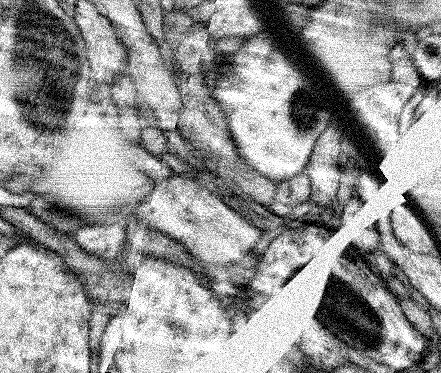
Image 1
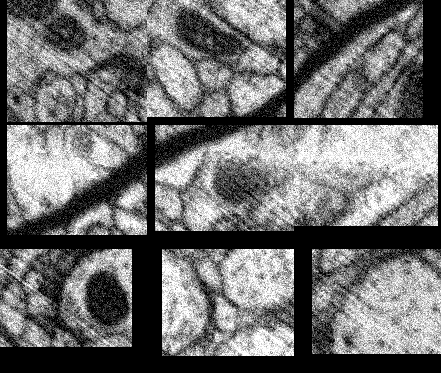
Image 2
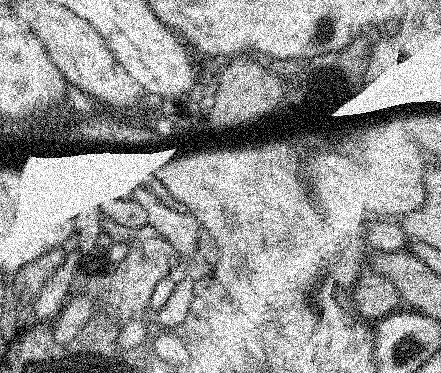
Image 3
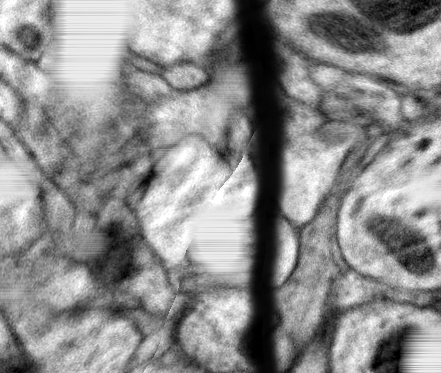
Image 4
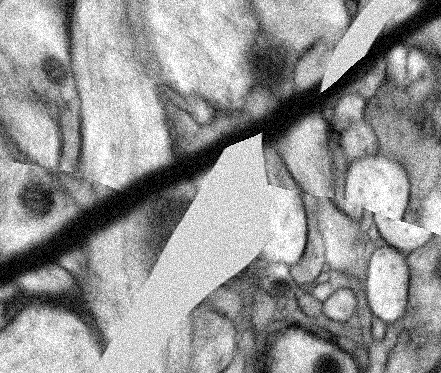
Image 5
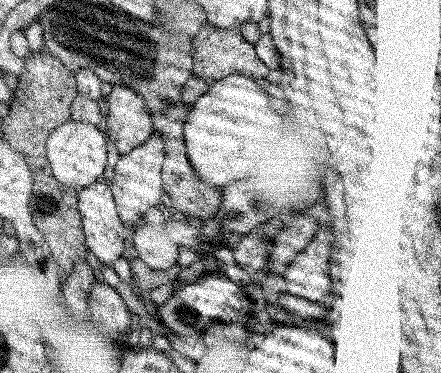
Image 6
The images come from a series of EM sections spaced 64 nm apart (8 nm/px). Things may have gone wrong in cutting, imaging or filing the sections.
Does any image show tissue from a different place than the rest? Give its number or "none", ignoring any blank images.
3

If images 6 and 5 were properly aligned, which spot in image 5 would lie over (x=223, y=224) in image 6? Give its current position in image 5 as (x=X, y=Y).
(x=289, y=288)

